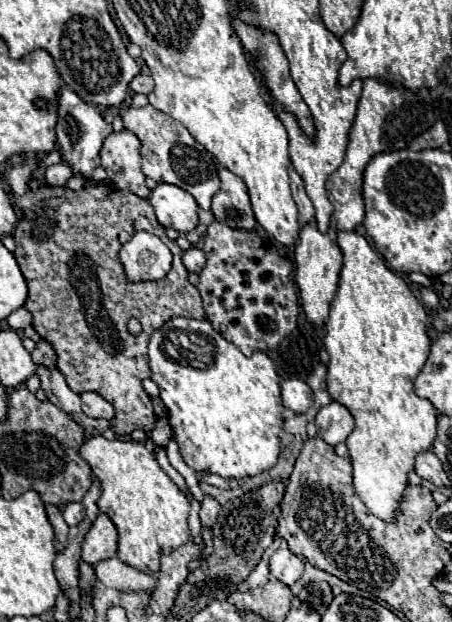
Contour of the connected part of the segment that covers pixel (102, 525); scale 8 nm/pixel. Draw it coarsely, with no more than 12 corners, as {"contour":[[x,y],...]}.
{"contour":[[99,514],[81,544],[81,560],[115,556],[117,528]]}

